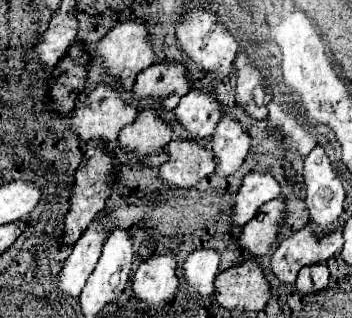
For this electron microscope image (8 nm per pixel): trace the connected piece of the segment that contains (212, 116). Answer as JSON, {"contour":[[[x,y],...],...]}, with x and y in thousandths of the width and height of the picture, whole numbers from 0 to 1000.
{"contour":[[[545,280],[511,311],[500,368],[523,393],[523,406],[545,418],[545,431],[580,437],[608,418],[619,381],[636,368],[636,349],[631,324],[597,286]]]}

